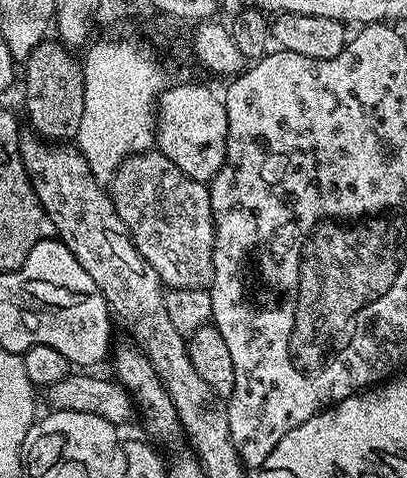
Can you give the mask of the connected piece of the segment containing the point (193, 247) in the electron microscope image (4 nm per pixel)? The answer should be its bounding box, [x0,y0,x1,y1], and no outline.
[109,152,215,289]

